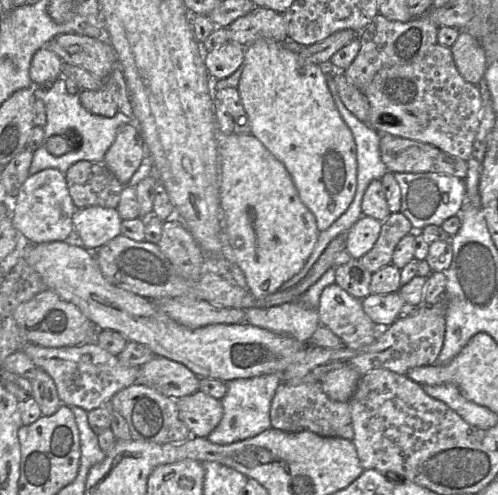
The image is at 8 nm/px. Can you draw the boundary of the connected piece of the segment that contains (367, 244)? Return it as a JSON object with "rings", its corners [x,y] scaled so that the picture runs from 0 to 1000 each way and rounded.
{"rings":[[[727,434],[695,471],[695,507],[723,523],[747,503],[765,467],[767,448]]]}

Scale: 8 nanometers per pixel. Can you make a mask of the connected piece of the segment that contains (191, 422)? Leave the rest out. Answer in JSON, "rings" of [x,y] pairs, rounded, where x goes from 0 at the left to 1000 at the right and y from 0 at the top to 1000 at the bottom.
{"rings":[[[402,788],[351,810],[363,851],[386,879],[402,885],[416,883],[448,838],[444,810]]]}

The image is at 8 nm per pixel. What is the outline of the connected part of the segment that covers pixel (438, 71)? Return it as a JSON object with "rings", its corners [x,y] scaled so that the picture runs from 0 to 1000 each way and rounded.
{"rings":[[[878,87],[851,115],[837,117],[831,125],[761,141],[727,188],[743,214],[737,253],[761,271],[857,289],[940,325],[966,244],[968,200],[960,174],[938,166],[922,149],[902,95]]]}

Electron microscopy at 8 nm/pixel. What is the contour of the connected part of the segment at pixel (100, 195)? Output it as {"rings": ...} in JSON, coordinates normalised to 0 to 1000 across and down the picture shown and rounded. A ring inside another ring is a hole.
{"rings":[[[159,325],[137,339],[131,349],[137,384],[155,422],[203,416],[233,420],[249,374],[219,345],[207,329]]]}

